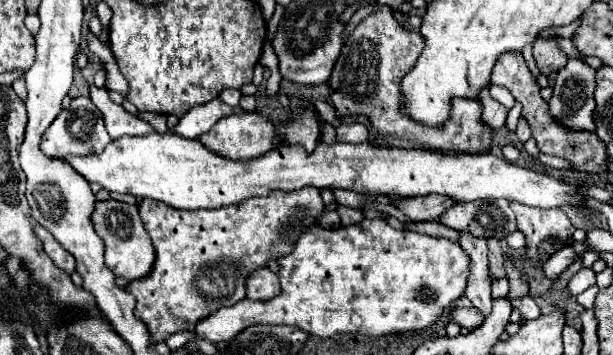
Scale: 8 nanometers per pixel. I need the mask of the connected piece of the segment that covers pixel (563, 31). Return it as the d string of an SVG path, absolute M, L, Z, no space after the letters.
M580 17L574 22L570 23L569 25L561 27L552 27L542 31L539 34L538 39L548 39L550 37L558 37L558 36L570 39L578 29L578 26L580 26Z

